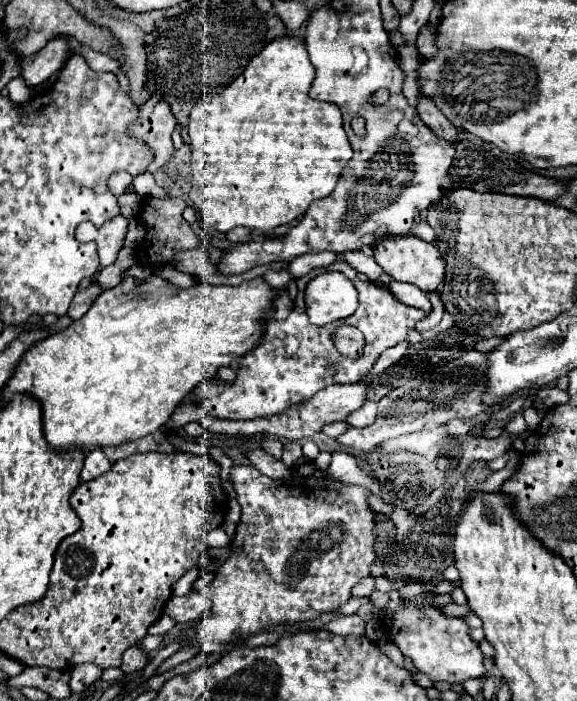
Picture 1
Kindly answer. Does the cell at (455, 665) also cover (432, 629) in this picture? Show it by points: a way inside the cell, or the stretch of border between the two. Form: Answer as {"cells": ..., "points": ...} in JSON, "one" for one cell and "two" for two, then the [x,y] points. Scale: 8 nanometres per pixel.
{"cells":"one","points":[[443,647]]}

